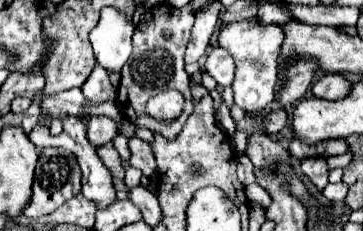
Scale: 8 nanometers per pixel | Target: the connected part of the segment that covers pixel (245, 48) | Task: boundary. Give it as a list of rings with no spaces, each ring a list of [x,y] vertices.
[[[258,16],[238,22],[222,22],[218,26],[218,46],[226,48],[236,62],[236,76],[232,82],[234,102],[250,116],[260,116],[274,102],[278,84],[278,54],[282,50],[284,32],[280,24],[262,24]]]

